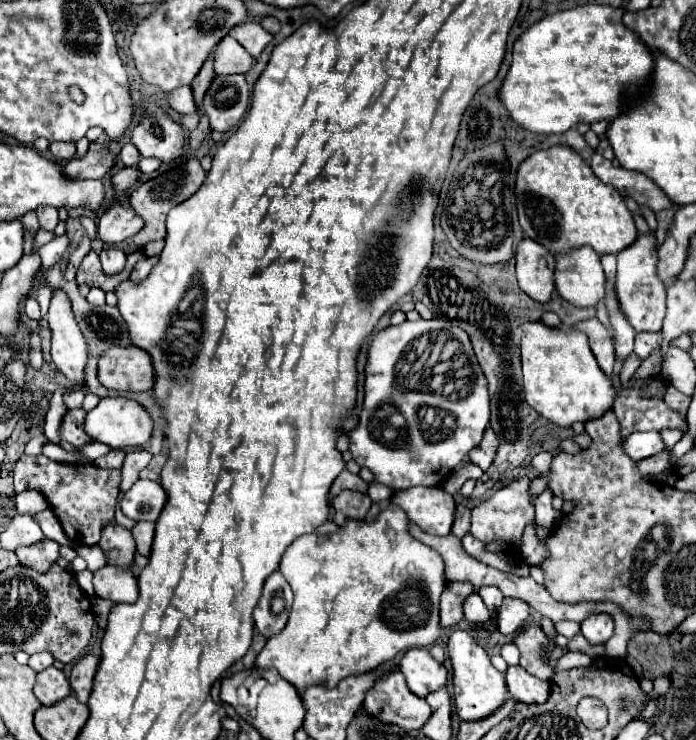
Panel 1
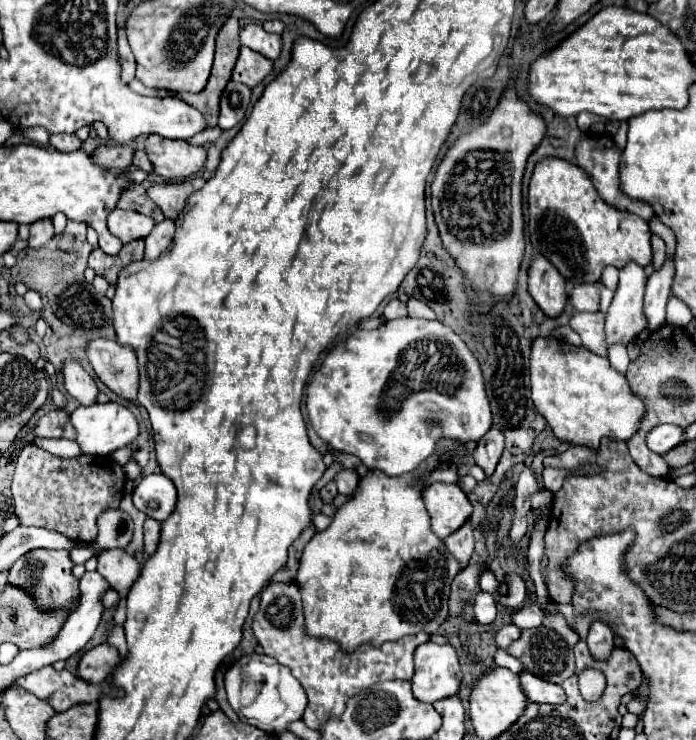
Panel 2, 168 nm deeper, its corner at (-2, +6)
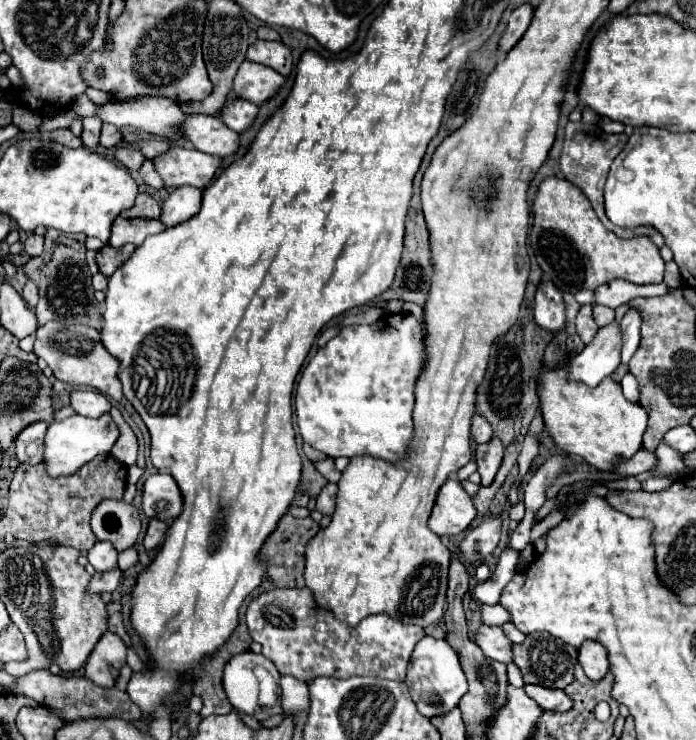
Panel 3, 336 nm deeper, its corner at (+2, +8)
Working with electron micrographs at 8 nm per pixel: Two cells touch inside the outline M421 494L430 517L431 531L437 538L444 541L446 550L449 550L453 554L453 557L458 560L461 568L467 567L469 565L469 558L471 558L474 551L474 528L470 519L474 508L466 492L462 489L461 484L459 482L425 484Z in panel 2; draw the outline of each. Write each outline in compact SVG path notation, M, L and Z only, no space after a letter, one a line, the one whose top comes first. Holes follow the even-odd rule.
M459 482L425 484L421 494L430 517L431 531L442 541L473 515L473 505Z
M467 519L461 528L444 540L446 550L453 554L453 557L458 560L462 569L469 565L469 558L471 558L474 551L473 532L472 520Z

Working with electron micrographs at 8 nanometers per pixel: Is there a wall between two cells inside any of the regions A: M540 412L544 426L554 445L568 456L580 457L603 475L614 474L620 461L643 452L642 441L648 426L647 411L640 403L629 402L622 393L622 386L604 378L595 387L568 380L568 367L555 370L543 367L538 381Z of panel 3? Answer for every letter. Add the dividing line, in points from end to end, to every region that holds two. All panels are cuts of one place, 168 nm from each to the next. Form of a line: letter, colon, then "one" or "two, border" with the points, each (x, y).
A: one

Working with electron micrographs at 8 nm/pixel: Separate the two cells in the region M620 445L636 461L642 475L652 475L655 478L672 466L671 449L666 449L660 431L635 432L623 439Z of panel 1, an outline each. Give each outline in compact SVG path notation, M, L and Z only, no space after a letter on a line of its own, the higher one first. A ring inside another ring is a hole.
M655 430L635 432L623 439L620 445L624 452L636 462L666 450L660 431Z
M671 449L663 450L659 454L649 456L644 460L636 462L637 469L642 475L652 475L654 478L672 466L673 457Z

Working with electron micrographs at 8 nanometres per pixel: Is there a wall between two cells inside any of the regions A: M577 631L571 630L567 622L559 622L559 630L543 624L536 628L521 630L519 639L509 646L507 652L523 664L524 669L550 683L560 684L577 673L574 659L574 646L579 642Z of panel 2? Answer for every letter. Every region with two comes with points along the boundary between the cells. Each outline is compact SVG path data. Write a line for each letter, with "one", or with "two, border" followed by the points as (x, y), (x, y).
A: one

